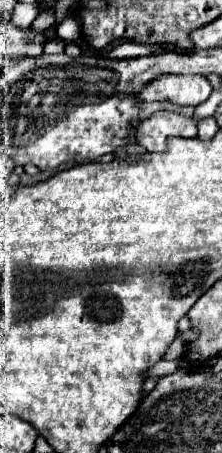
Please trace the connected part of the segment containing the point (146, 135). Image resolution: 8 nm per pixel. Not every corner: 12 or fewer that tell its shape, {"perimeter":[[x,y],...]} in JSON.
{"perimeter":[[156,111],[138,123],[136,141],[164,151],[166,139],[196,137],[192,117]]}

